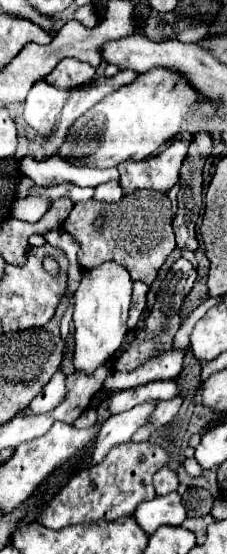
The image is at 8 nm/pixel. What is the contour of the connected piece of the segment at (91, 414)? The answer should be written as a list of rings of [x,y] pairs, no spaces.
[[[89,407],[76,419],[76,421],[73,423],[73,426],[75,426],[78,429],[87,428],[96,423],[97,419],[97,412],[94,408]]]

